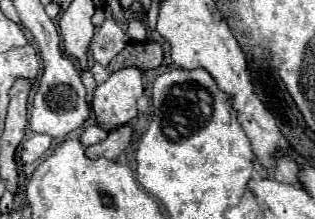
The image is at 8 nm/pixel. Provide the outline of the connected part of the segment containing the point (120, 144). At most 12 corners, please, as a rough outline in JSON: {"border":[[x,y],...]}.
{"border":[[131,125],[111,131],[105,141],[87,147],[93,161],[115,157],[129,145]]}

